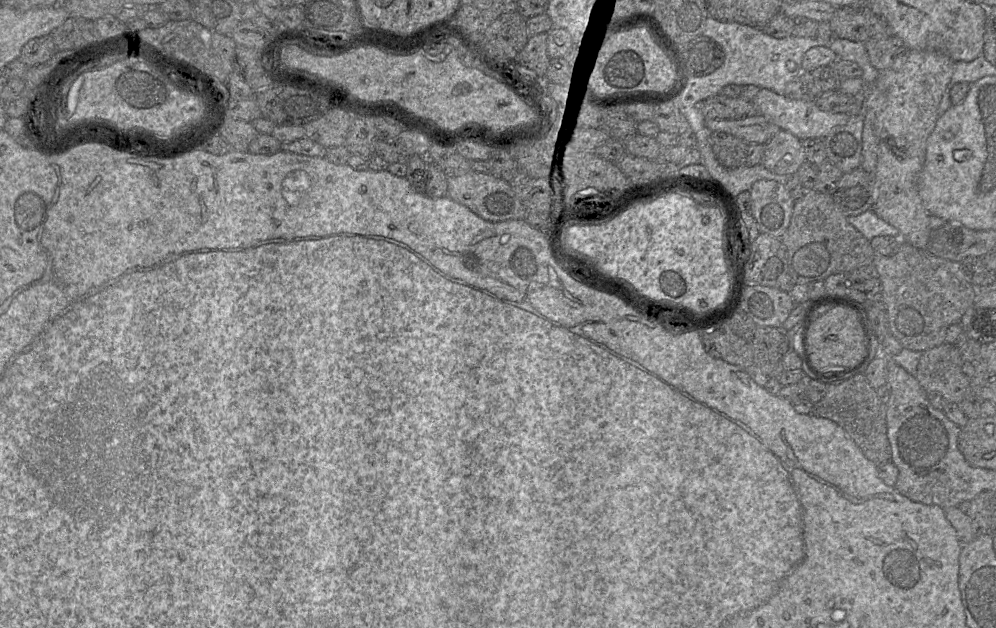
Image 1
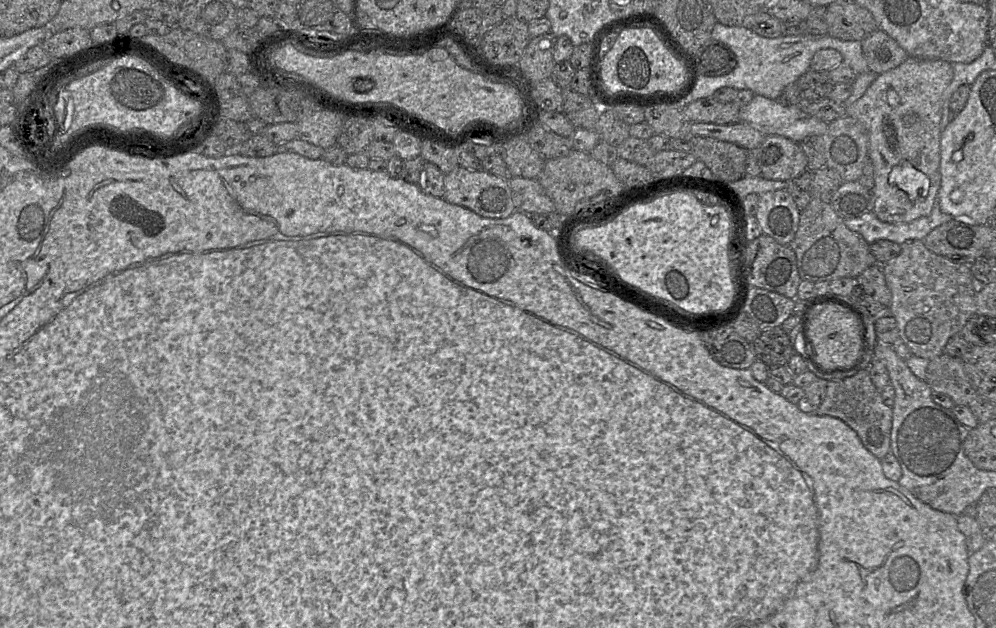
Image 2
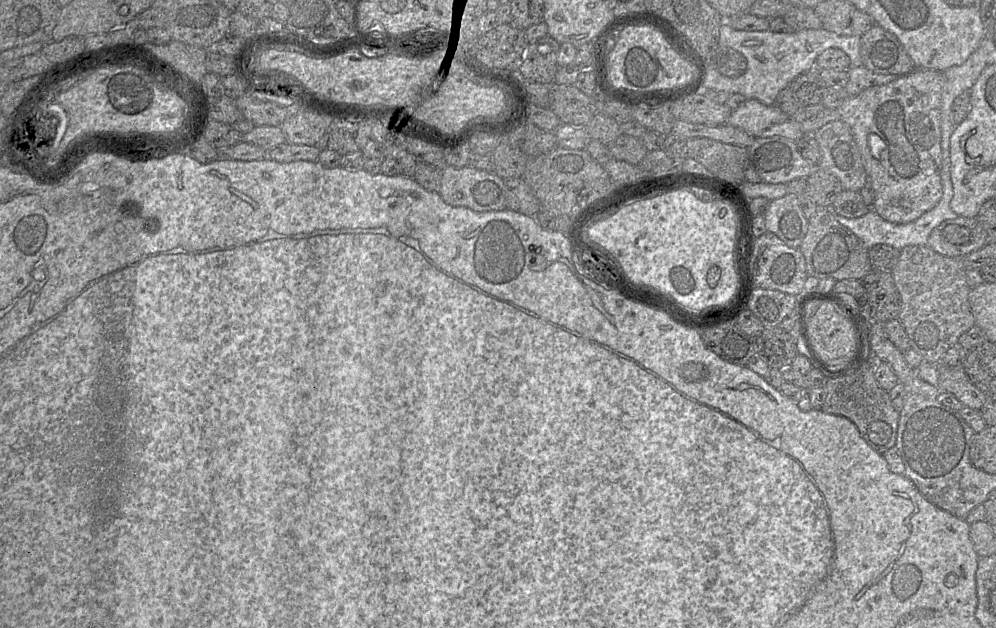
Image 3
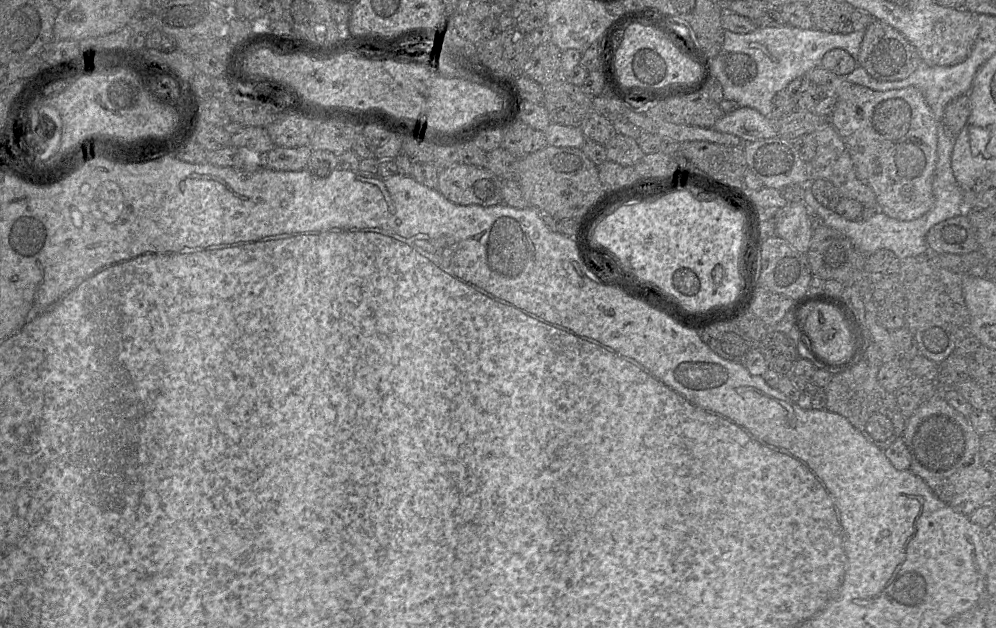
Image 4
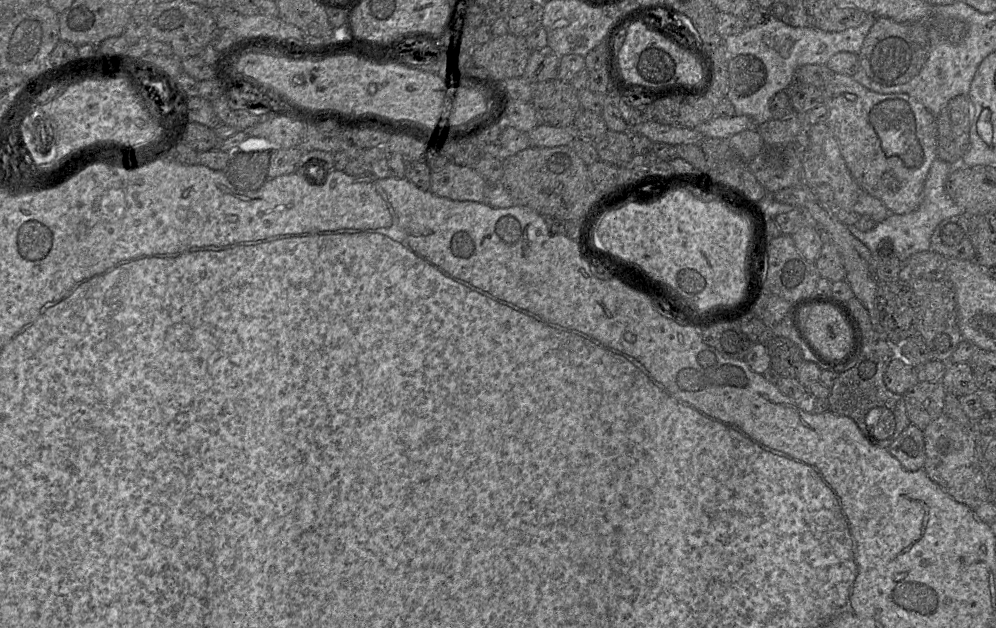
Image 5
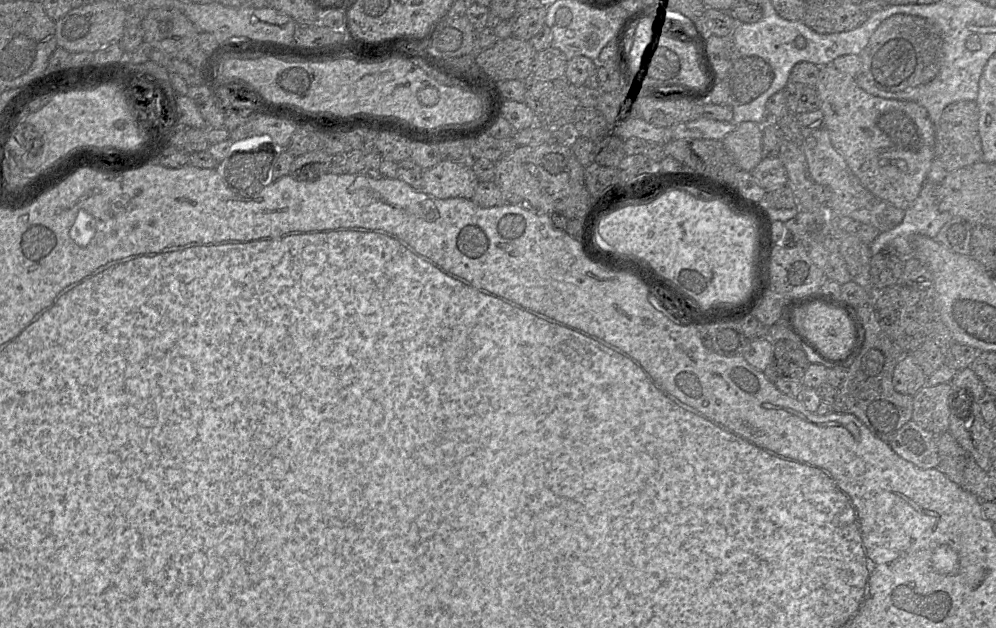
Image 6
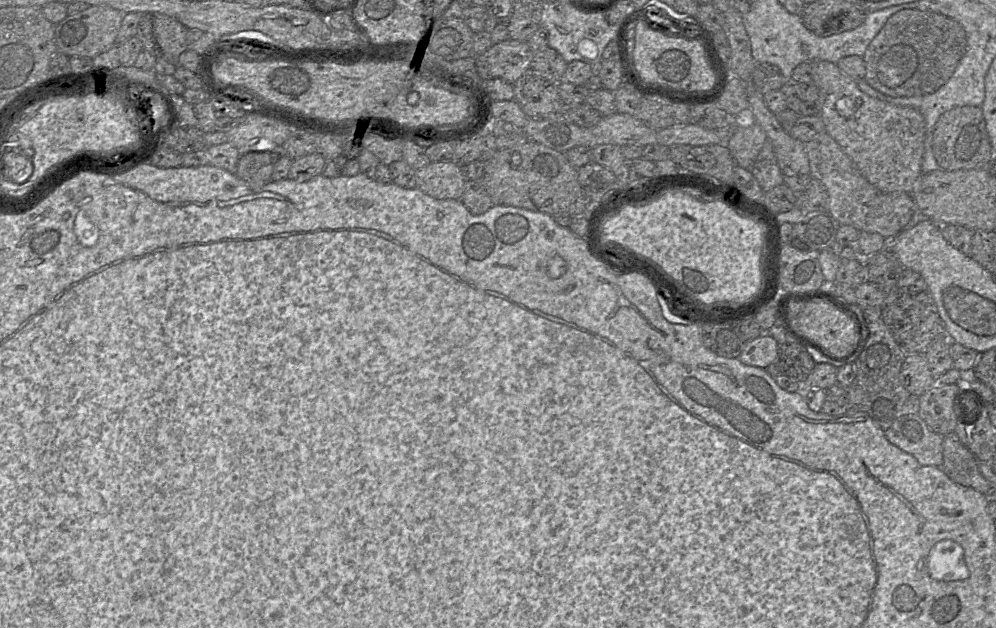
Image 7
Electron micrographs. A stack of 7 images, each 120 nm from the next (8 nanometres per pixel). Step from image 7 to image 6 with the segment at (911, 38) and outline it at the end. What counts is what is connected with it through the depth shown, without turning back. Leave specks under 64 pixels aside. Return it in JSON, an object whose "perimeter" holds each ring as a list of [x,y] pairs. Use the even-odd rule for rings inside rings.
{"perimeter":[[[895,14],[877,27],[859,56],[861,74],[881,90],[896,92],[924,85],[938,75],[942,65],[940,29],[923,17]]]}

